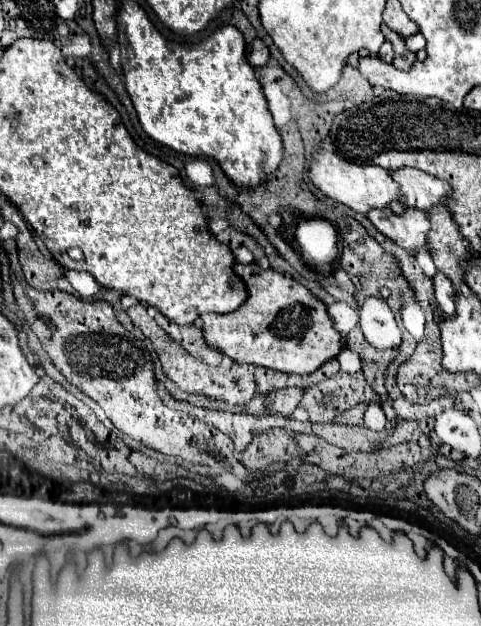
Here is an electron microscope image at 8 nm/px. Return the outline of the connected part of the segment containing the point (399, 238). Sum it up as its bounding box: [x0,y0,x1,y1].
[369,209,431,255]

